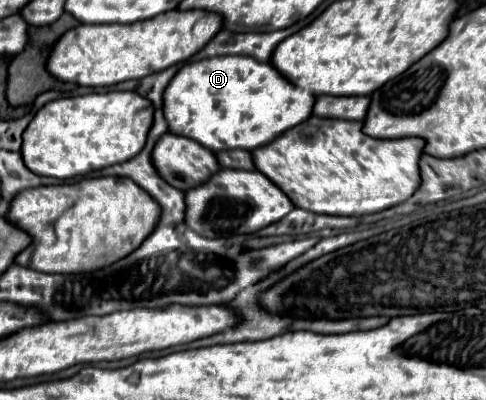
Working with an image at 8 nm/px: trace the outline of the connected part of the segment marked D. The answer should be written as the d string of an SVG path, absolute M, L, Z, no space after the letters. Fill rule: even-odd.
M224 55L224 57L186 63L174 75L164 93L164 117L168 121L170 133L190 137L212 151L224 151L224 149L252 151L306 121L312 115L314 101L316 97L310 91L292 85L270 63L260 63L254 57L244 57L244 55Z

